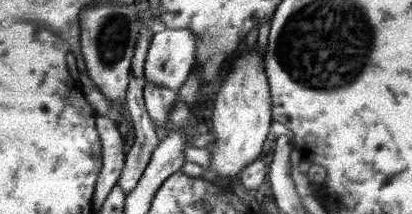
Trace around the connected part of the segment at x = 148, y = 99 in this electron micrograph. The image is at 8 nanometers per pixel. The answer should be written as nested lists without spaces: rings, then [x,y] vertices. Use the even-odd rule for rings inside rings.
[[[147,83],[144,85],[143,99],[154,127],[165,127],[170,122],[169,113],[173,111],[173,105],[178,100],[178,92]]]

